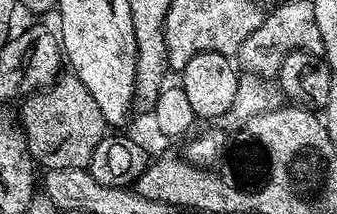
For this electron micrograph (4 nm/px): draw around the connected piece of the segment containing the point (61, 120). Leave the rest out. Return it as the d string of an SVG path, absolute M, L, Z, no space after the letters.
M73 74L61 75L45 91L35 91L23 102L18 120L26 138L27 150L35 163L46 170L87 169L92 153L106 136L108 127L96 100L82 82Z

